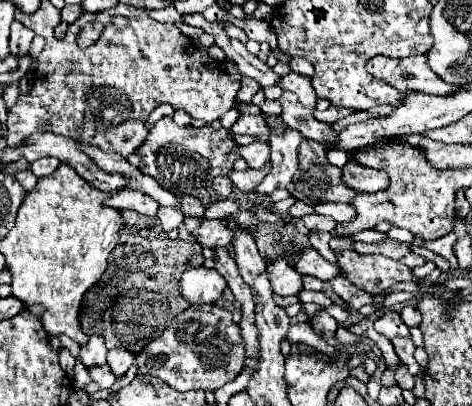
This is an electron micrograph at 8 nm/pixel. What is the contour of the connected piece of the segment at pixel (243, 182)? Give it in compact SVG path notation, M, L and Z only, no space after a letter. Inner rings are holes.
M271 162L265 164L265 168L257 168L257 170L245 170L245 172L237 172L237 170L231 170L229 172L229 178L231 182L241 190L241 192L253 192L255 186L269 174L269 168L271 168Z

